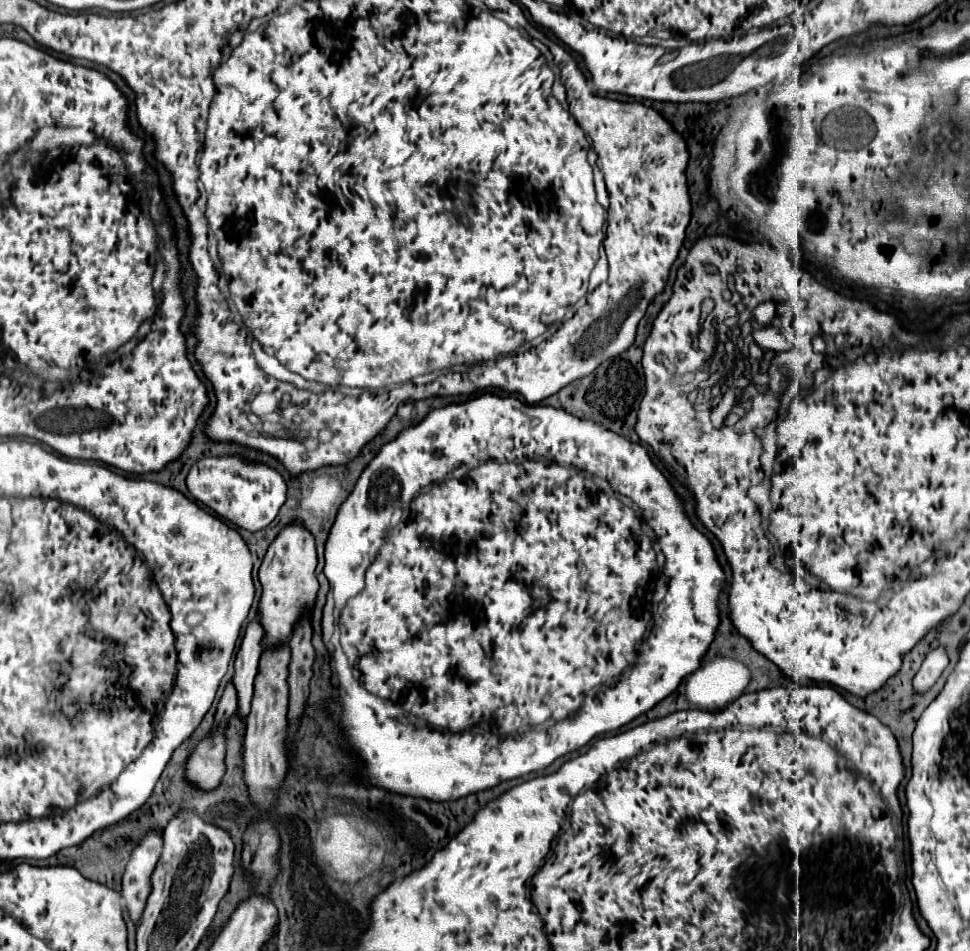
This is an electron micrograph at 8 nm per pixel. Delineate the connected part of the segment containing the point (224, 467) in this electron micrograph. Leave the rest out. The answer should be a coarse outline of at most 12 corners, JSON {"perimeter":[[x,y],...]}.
{"perimeter":[[203,458],[187,488],[231,524],[257,532],[287,494],[265,464]]}

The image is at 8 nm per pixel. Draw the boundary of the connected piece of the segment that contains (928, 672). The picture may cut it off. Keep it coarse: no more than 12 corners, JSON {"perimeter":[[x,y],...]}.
{"perimeter":[[947,648],[927,654],[913,678],[913,692],[925,694],[949,666]]}

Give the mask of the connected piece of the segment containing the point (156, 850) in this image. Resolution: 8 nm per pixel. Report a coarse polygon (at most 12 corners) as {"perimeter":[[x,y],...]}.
{"perimeter":[[149,832],[133,850],[121,896],[137,924],[151,892],[149,876],[163,834]]}

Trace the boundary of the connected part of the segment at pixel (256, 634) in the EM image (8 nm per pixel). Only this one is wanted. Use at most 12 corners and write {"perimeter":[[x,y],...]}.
{"perimeter":[[255,618],[235,658],[233,686],[247,720],[257,676],[263,628]]}

